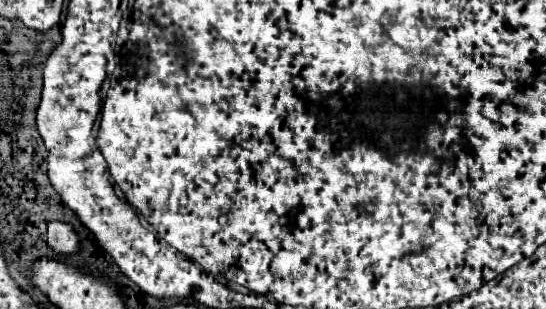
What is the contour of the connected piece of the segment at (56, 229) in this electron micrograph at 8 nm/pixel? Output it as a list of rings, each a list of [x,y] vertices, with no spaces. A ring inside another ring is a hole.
[[[50,221],[48,223],[48,245],[54,249],[56,255],[70,255],[78,251],[80,239],[70,225],[62,221]]]

